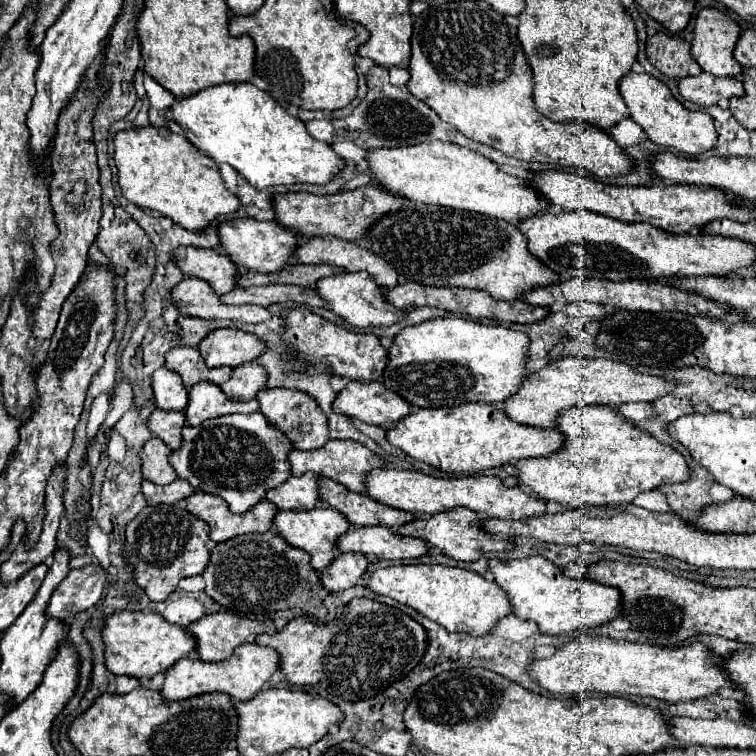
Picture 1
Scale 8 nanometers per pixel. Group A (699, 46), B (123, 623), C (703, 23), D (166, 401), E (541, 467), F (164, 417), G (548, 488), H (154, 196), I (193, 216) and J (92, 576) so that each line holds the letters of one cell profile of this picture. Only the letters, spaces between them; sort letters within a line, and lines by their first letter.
A C
B
D
E G
F
H I
J

